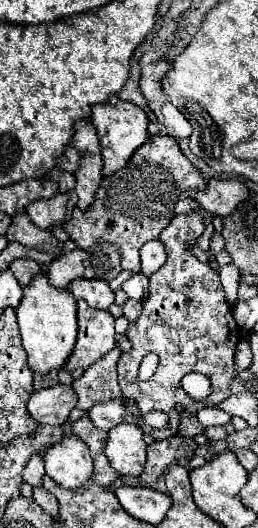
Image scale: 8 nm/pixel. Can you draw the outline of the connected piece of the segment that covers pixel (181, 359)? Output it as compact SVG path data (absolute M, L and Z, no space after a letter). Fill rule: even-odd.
M186 213L186 215L176 215L170 225L166 229L162 229L160 233L160 243L166 247L166 263L150 277L150 291L148 291L148 297L144 299L142 303L142 313L138 317L138 321L128 329L128 339L132 343L132 351L130 353L122 353L122 357L118 359L118 383L120 383L120 389L122 389L122 397L120 399L112 399L108 403L96 403L90 411L88 411L88 417L92 419L92 423L102 429L102 431L110 431L112 427L120 425L120 423L134 423L138 425L144 431L144 433L150 434L156 441L162 441L162 439L170 439L178 433L178 425L182 421L182 415L180 411L176 411L176 407L180 405L182 411L188 411L188 413L196 413L200 407L214 407L218 403L222 403L226 397L230 397L230 379L234 377L234 351L236 351L236 343L238 343L238 325L232 317L232 309L230 305L226 303L226 297L224 297L224 291L222 291L222 285L220 285L220 279L218 279L218 273L208 265L208 263L202 263L198 261L188 245L196 243L196 239L204 233L204 217L200 213ZM148 351L156 351L160 355L160 365L158 365L158 371L150 377L150 381L142 383L138 381L138 365L142 361L142 355L146 355ZM190 371L204 371L204 375L210 377L210 383L212 383L212 393L208 395L208 399L204 403L194 403L188 393L180 387L180 379L190 373ZM126 403L134 403L138 407L138 415L132 415L128 413L126 409ZM152 409L160 409L160 411L166 411L168 417L172 419L172 425L168 429L158 430L152 429L144 422L144 415L150 413Z

